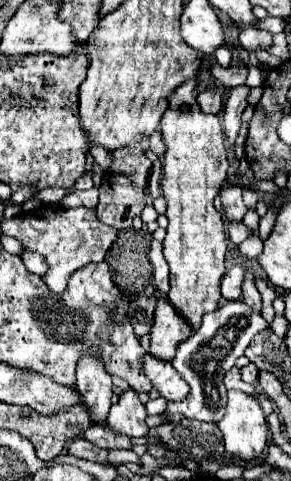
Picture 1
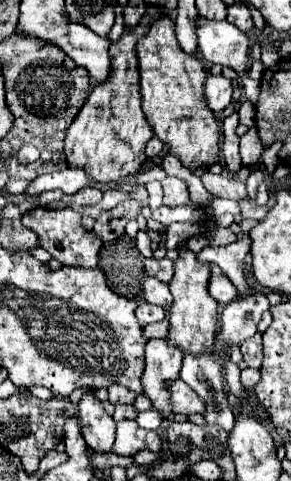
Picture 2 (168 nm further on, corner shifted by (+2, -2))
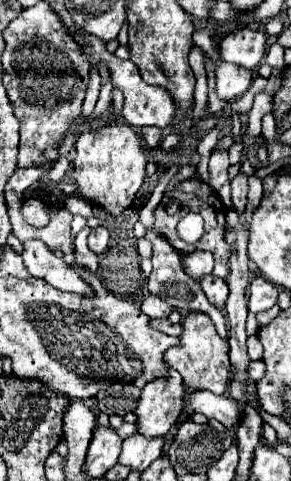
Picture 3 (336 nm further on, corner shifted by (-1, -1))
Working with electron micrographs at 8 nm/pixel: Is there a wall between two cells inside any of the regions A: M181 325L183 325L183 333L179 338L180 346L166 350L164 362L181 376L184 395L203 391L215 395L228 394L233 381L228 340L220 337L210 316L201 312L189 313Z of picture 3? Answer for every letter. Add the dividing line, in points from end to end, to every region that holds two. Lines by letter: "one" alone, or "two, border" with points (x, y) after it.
A: one

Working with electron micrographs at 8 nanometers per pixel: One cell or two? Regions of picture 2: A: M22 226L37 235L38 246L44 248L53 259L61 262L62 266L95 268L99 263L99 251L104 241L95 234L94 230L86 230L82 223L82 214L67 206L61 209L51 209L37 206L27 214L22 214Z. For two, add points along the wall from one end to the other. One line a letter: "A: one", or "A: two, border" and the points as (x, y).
A: one

